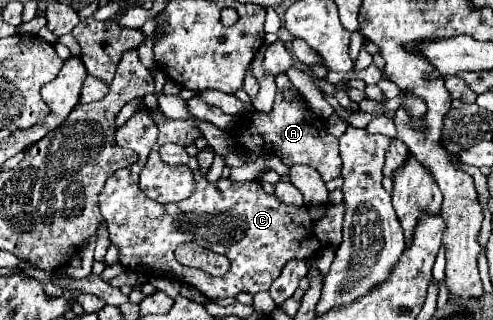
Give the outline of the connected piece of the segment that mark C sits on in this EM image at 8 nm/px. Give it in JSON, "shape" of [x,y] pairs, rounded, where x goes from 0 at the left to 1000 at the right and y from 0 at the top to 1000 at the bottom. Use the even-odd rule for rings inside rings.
{"shape":[[[278,350],[237,406],[237,450],[274,463],[282,506],[237,531],[213,575],[201,613],[201,650],[217,694],[221,750],[241,769],[241,819],[266,844],[294,831],[310,850],[351,863],[408,906],[424,931],[477,931],[485,913],[521,919],[546,906],[550,881],[570,856],[586,813],[627,813],[655,775],[688,775],[700,638],[647,638],[647,644],[586,644],[542,606],[525,569],[469,569],[448,556],[444,575],[420,569],[408,550],[400,500],[387,506],[396,594],[391,606],[355,638],[318,638],[282,594],[282,538],[318,444],[318,394],[294,350]],[[367,756],[400,756],[420,781],[444,788],[465,806],[469,844],[456,863],[432,869],[408,844],[367,831],[351,788]]]}

